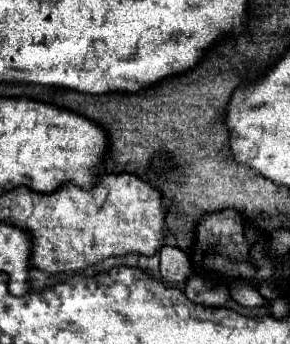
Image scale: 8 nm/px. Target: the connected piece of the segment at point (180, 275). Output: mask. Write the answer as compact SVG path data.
M163 246L159 256L161 256L159 272L169 282L183 282L193 272L191 260L189 260L189 256L181 248Z

